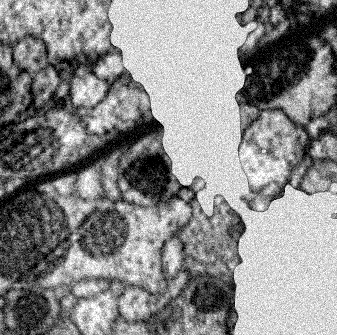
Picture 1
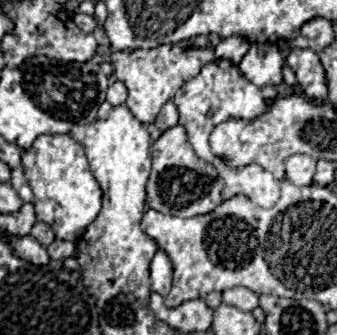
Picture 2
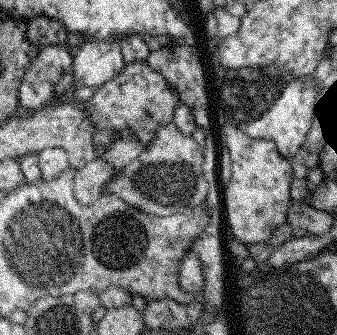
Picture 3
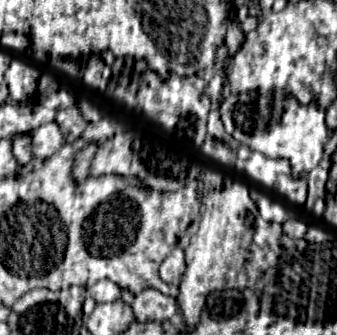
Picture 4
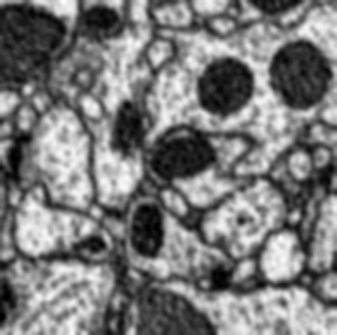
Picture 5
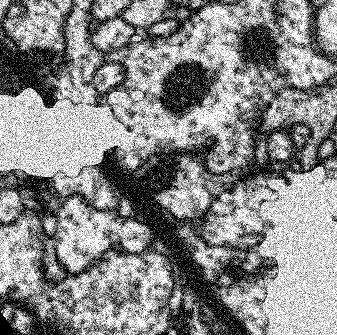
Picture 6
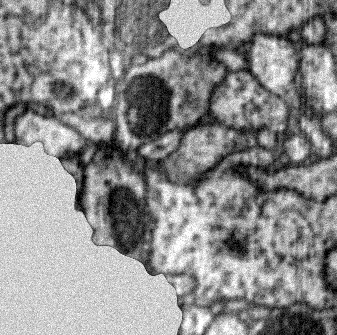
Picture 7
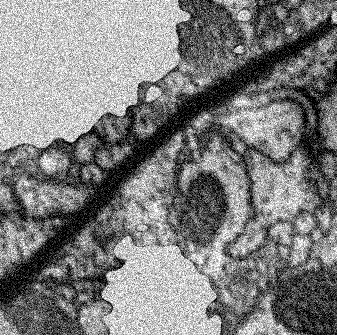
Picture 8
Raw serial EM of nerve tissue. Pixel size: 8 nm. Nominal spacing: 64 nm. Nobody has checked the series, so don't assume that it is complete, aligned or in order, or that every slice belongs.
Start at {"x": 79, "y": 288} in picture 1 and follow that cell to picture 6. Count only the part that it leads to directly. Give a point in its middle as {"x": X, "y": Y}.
{"x": 165, "y": 27}

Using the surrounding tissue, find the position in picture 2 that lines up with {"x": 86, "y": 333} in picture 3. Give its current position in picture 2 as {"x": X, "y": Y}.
{"x": 268, "y": 334}

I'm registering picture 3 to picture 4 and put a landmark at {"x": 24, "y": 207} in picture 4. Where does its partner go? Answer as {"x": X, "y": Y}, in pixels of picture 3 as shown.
{"x": 37, "y": 214}

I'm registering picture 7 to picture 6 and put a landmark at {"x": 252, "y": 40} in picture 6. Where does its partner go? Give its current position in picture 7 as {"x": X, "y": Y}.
{"x": 304, "y": 256}

